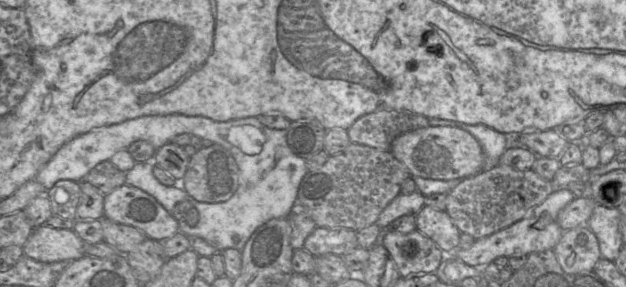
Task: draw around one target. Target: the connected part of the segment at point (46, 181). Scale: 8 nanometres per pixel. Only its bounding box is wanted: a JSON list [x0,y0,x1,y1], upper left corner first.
[35,113,308,252]

